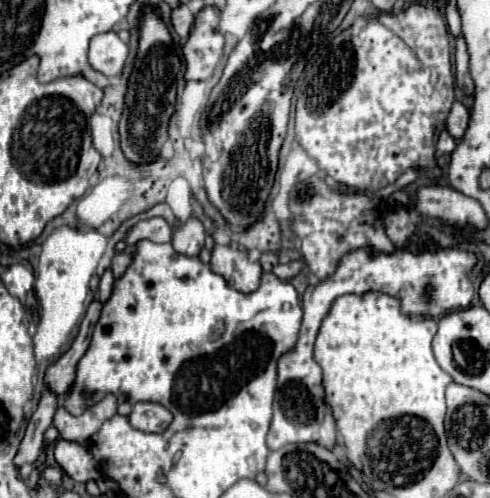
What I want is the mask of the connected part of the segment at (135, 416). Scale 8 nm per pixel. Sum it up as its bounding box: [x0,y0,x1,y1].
[129,402,173,432]

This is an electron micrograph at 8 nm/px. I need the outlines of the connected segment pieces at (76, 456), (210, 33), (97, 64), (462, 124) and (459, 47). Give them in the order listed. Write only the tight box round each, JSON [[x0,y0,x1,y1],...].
[[53,436,101,482],[183,6,223,80],[89,32,129,76],[447,101,470,140],[455,34,473,94]]

